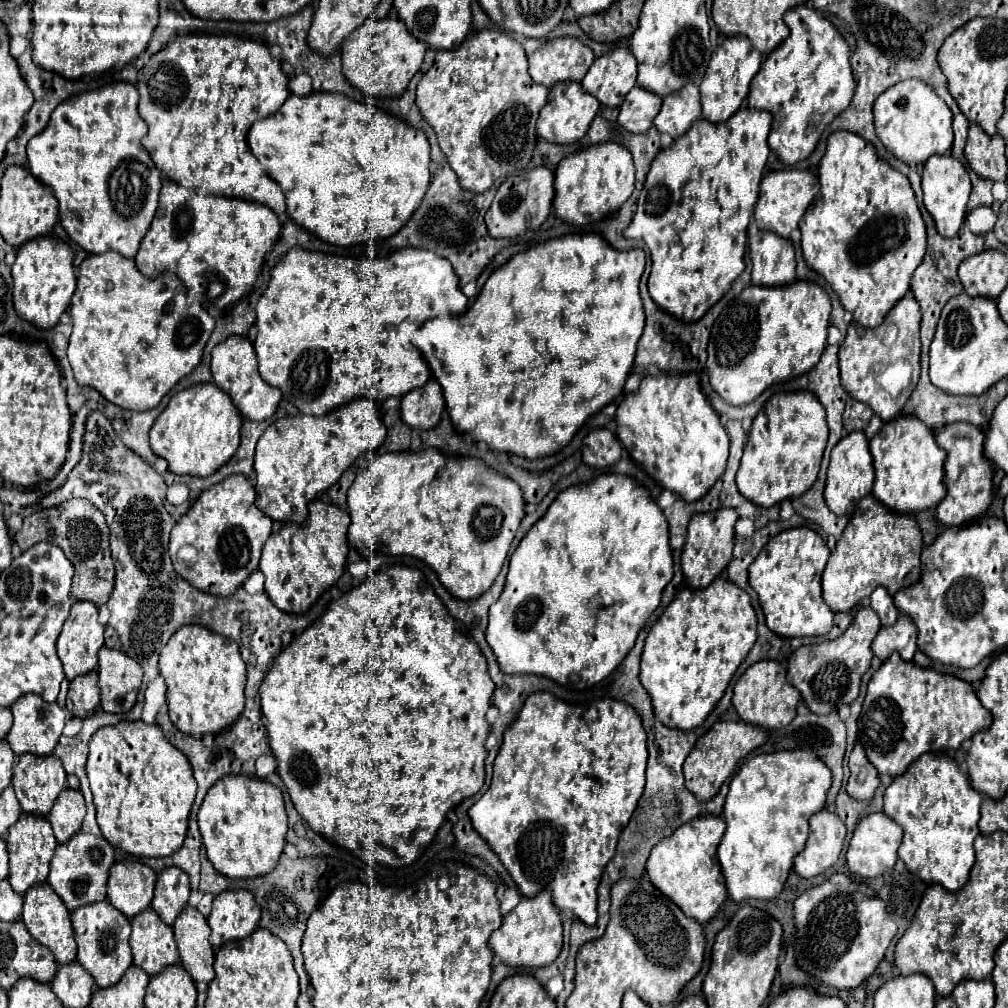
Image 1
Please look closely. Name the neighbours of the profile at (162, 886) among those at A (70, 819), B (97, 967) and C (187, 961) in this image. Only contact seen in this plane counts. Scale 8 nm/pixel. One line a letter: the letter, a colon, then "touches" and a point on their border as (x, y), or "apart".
A: apart
B: apart
C: touches (178, 915)

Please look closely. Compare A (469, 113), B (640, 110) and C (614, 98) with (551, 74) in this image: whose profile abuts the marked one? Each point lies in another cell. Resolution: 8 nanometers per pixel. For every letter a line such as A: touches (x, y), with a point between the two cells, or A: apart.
A: touches (531, 76)
B: apart
C: touches (588, 69)

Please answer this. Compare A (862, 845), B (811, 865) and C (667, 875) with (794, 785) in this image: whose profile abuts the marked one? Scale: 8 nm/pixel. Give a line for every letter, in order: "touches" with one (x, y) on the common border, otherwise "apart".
A: apart
B: touches (807, 836)
C: touches (718, 859)

